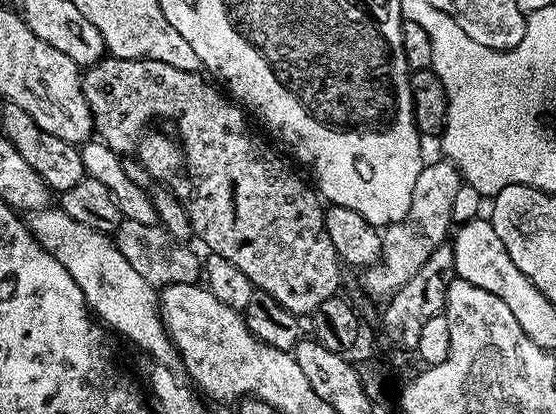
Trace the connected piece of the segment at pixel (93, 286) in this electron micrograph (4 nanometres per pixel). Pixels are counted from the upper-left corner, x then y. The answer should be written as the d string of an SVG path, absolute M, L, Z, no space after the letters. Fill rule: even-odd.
M60 209L32 212L27 222L30 233L37 238L39 245L43 245L43 249L54 255L63 269L75 277L75 285L83 289L83 297L90 312L106 328L114 327L135 346L150 351L160 366L178 366L177 351L161 323L158 288L139 277L139 272L128 263L123 253L119 253L116 242L106 232L91 229L67 217L67 213Z

